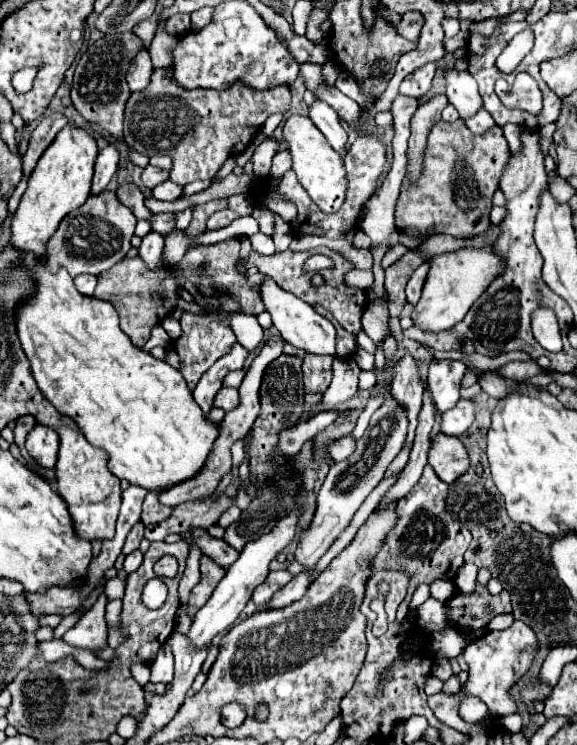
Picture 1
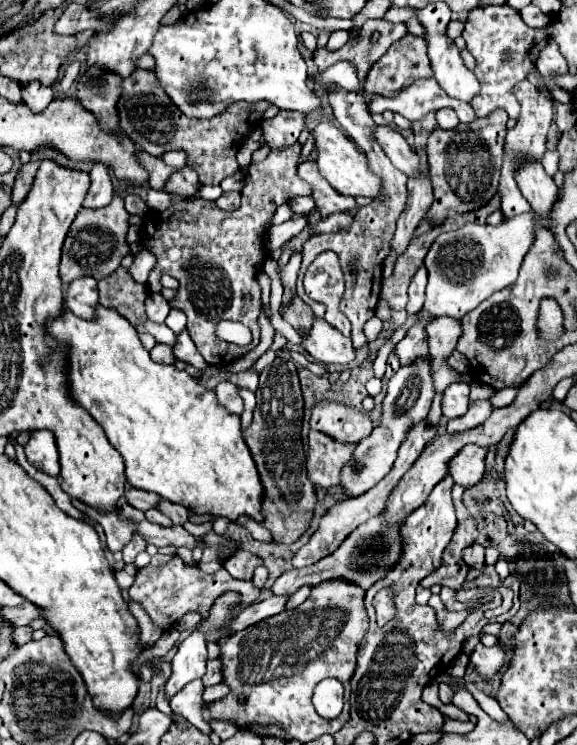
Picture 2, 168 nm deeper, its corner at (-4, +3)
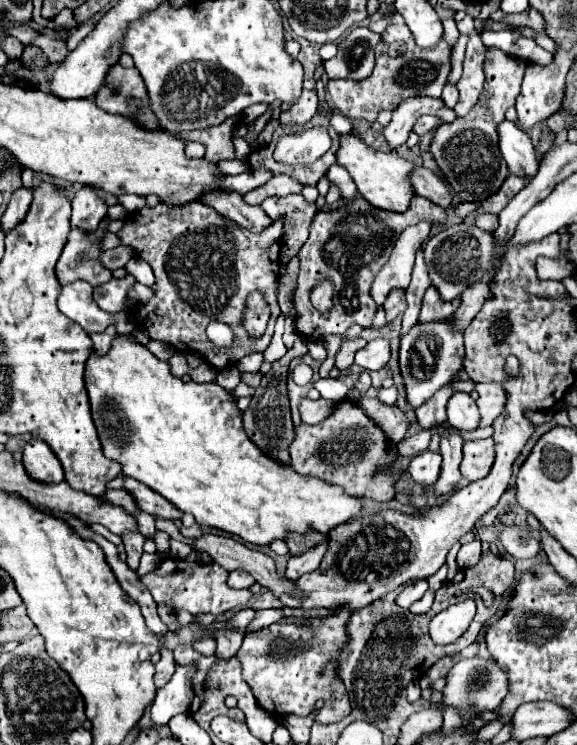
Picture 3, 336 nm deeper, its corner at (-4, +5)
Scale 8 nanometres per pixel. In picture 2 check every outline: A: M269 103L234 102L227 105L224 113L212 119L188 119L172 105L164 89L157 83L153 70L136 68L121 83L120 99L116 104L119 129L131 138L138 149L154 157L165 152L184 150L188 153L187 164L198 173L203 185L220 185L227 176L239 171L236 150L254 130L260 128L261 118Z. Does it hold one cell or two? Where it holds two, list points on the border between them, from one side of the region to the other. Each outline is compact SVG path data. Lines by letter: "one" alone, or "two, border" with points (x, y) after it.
A: one

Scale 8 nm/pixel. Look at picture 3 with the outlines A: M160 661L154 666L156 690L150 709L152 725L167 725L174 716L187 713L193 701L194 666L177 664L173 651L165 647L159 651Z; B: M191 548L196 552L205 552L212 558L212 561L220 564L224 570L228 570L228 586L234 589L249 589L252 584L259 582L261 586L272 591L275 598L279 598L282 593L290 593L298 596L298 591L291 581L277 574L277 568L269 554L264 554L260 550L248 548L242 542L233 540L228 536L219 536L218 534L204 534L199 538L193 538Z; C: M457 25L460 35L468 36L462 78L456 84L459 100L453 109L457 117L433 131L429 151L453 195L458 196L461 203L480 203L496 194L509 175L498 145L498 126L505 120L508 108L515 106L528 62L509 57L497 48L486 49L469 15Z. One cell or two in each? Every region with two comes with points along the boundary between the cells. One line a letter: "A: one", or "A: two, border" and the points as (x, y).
A: two, border (177, 664), (170, 678), (158, 688)
B: two, border (229, 573), (234, 569), (241, 568), (247, 571), (256, 581)
C: two, border (487, 49), (483, 62), (484, 82), (479, 98), (465, 115), (457, 117)

